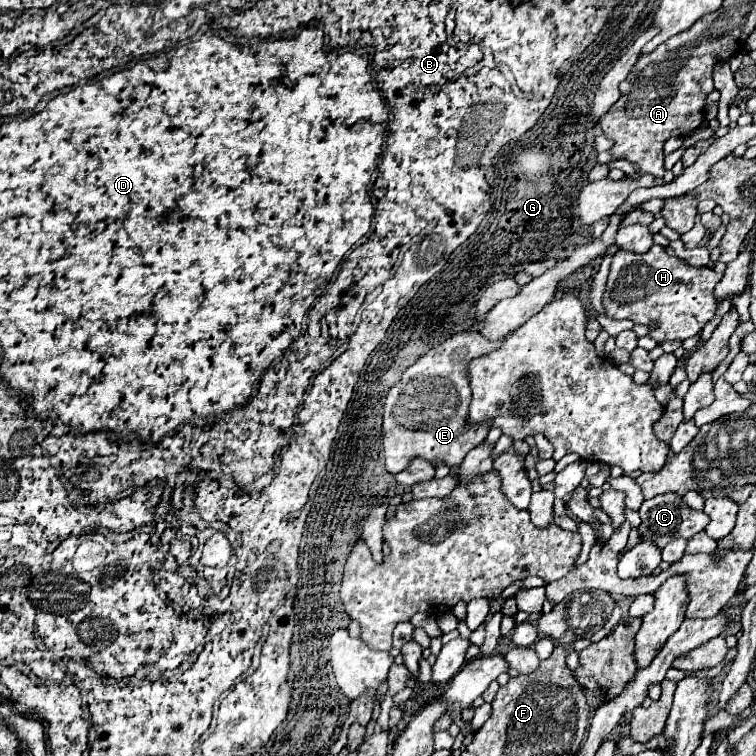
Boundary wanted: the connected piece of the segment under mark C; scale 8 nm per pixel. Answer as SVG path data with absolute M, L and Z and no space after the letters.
M675 493L647 499L639 509L639 515L641 537L653 539L659 549L663 549L675 537L693 537L709 523L709 517L703 511L687 507L683 497Z

